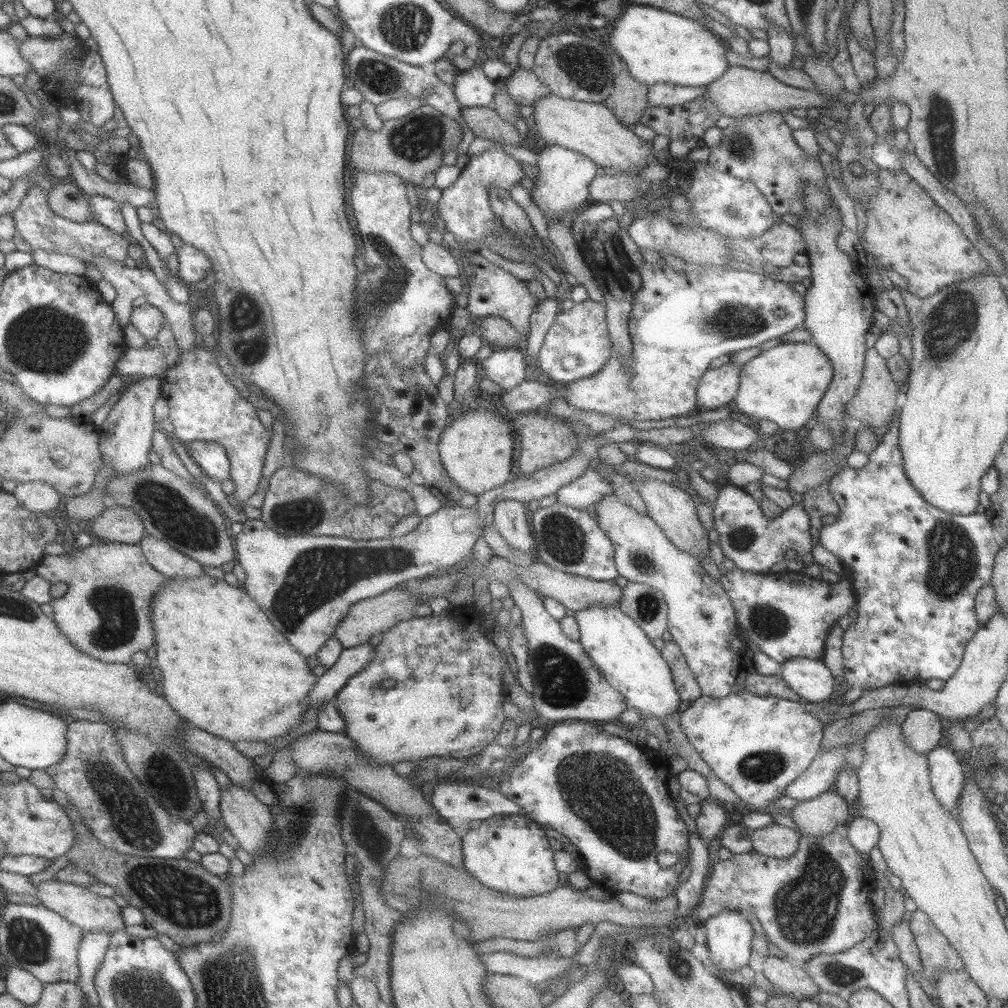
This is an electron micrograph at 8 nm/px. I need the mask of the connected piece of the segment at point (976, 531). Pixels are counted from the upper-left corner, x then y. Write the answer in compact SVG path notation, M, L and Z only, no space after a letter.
M893 416L889 422L889 428L882 436L881 443L868 454L868 461L863 468L855 470L851 467L841 467L828 481L828 490L837 507L835 522L827 525L821 525L818 530L818 544L825 550L835 555L841 561L845 572L848 575L848 581L856 592L856 611L857 617L854 623L850 623L844 630L841 652L843 657L844 681L847 683L847 690L842 696L842 705L850 705L857 701L867 690L877 687L885 687L898 684L925 684L930 678L939 678L947 681L959 666L964 653L964 648L969 639L980 627L974 611L974 598L976 592L985 585L990 584L992 568L995 555L999 546L993 538L993 530L990 521L985 513L972 512L971 514L949 514L944 510L939 510L930 504L927 504L915 487L907 480L903 472L902 456L898 447L898 419Z

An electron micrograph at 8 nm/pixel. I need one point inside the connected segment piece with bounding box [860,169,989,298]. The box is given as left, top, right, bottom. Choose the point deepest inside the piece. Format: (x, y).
(908, 233)

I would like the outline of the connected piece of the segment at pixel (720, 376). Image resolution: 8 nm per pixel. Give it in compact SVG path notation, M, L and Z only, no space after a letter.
M732 363L705 369L695 387L696 410L731 404L738 387L739 369Z

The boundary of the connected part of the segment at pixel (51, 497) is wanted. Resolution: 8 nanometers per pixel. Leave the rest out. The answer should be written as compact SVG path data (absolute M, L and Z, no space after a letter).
M43 481L21 482L14 490L15 497L31 512L49 512L59 508L61 493L54 486Z

